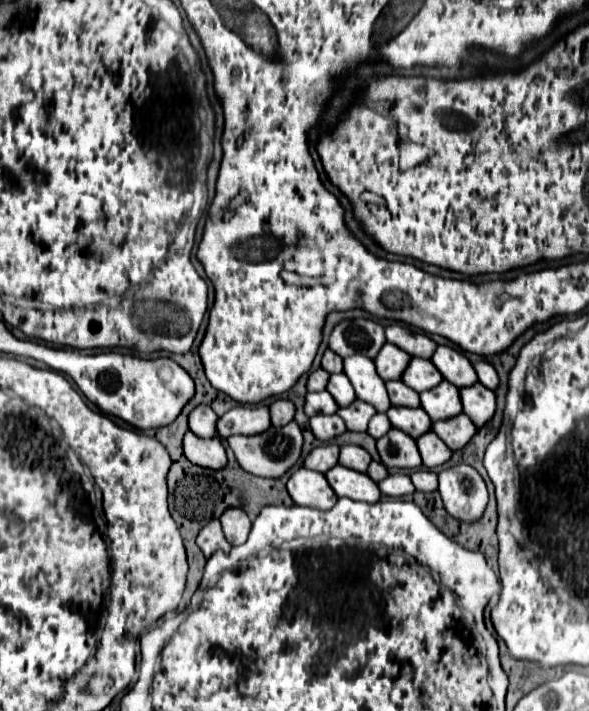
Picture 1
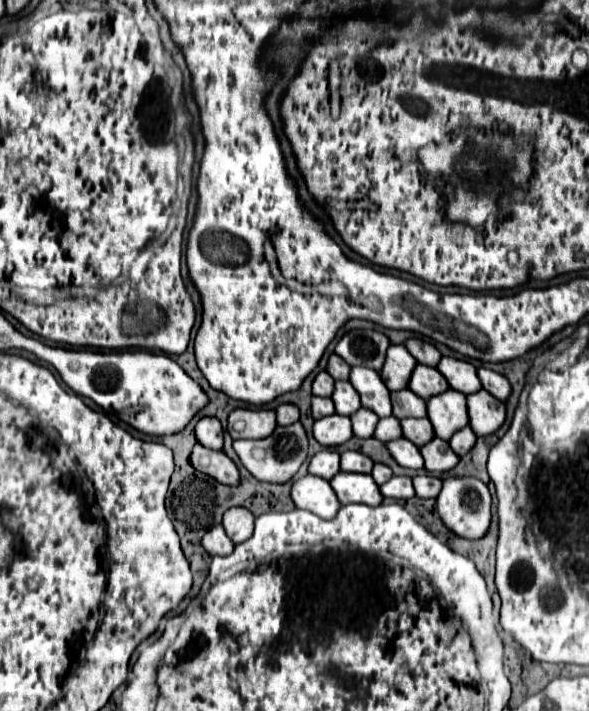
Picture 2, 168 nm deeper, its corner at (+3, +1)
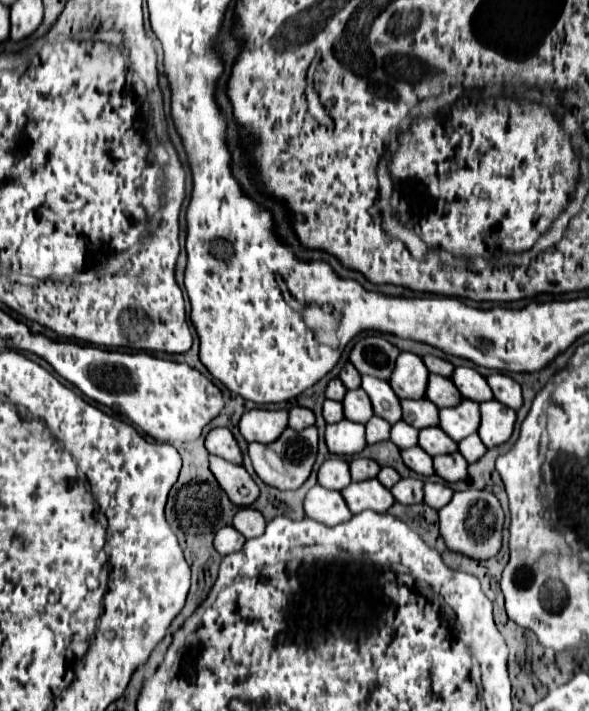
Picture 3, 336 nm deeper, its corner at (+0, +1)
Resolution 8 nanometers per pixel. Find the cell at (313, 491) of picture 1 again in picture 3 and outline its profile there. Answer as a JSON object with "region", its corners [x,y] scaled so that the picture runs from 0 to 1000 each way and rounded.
{"region":[[[535,682],[518,696],[518,722],[521,727],[552,736],[552,738],[576,738],[596,730],[596,719],[589,716],[586,702],[576,691],[552,688],[545,682]]]}

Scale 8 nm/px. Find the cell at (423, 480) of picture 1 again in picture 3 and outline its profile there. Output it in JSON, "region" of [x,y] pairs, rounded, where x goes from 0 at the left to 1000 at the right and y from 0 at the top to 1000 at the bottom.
{"region":[[[722,677],[718,682],[718,693],[722,693],[722,707],[735,716],[745,716],[749,710],[762,707],[769,688],[762,682],[752,679],[735,679],[735,677]]]}

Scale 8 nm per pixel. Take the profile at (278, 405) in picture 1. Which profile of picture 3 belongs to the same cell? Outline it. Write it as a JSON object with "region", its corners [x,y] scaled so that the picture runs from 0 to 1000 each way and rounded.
{"region":[[[494,572],[491,575],[491,601],[511,606],[511,601],[525,601],[535,595],[535,584],[528,575],[518,572]]]}

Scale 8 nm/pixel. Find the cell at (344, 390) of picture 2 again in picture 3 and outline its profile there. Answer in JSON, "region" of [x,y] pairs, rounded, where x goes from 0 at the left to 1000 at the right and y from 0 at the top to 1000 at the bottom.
{"region":[[[616,547],[589,550],[589,556],[579,567],[586,575],[586,589],[596,589],[603,595],[623,595],[633,584],[633,572],[630,572],[626,558],[620,556]]]}

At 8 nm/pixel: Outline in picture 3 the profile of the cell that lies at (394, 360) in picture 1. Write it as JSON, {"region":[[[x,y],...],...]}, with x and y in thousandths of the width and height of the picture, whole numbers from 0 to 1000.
{"region":[[[684,494],[674,502],[660,541],[677,556],[677,561],[711,561],[722,556],[725,527],[728,522],[718,513],[715,502],[705,496]]]}

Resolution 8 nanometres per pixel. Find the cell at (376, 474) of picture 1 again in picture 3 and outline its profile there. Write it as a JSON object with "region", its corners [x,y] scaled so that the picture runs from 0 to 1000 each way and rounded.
{"region":[[[647,657],[640,674],[643,674],[657,688],[664,688],[667,679],[674,679],[681,671],[677,671],[677,665],[674,665],[667,657]]]}

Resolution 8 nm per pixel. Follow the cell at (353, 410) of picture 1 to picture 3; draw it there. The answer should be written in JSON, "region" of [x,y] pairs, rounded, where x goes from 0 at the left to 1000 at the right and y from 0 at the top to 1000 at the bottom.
{"region":[[[633,584],[623,595],[620,595],[620,615],[623,623],[643,623],[643,620],[657,620],[660,617],[660,595],[640,584]]]}

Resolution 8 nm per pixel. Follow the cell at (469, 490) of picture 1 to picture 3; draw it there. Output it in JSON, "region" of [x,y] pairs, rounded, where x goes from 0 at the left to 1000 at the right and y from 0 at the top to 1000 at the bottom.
{"region":[[[793,688],[772,691],[766,705],[745,716],[745,744],[759,769],[769,775],[783,775],[803,786],[830,786],[844,781],[851,769],[851,747],[854,747],[854,716],[847,702],[830,691]]]}

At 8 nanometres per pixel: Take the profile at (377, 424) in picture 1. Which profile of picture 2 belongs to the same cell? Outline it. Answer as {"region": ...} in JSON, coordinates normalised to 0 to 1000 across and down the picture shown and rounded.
{"region":[[[652,586],[652,589],[645,589],[635,615],[642,620],[649,620],[649,623],[679,617],[683,615],[683,598],[679,598],[679,592],[672,586]]]}

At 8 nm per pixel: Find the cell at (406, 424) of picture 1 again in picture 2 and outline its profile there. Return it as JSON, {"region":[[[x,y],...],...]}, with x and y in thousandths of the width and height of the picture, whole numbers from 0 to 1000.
{"region":[[[683,589],[683,606],[693,620],[699,620],[706,629],[723,626],[730,617],[737,617],[737,603],[730,601],[730,592],[720,589]]]}

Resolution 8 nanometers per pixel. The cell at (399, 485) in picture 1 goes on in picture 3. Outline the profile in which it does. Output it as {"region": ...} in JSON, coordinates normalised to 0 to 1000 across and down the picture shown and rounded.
{"region":[[[691,671],[674,677],[664,685],[667,699],[684,707],[684,710],[701,710],[701,707],[715,707],[718,705],[718,677],[708,671]]]}

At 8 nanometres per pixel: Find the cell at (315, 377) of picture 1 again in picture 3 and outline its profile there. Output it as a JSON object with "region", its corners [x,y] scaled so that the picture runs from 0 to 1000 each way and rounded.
{"region":[[[569,530],[569,533],[562,533],[559,539],[555,539],[555,547],[552,547],[552,558],[555,561],[565,561],[565,564],[579,564],[582,558],[586,558],[586,541]]]}

